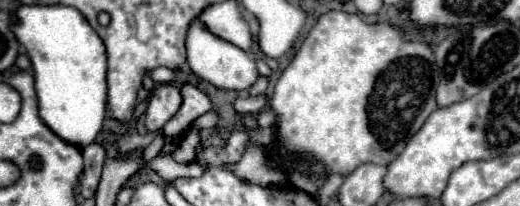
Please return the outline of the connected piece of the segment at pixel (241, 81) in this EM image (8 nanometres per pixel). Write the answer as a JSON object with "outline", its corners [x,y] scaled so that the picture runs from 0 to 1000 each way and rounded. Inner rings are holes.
{"outline":[[[367,126],[360,155],[360,301],[379,369],[433,437],[475,437],[498,379],[490,301],[463,233],[410,175],[390,126]]]}

